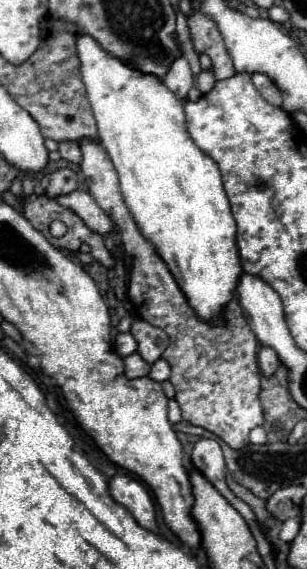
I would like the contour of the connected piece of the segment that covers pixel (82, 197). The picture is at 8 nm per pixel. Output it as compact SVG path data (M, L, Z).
M75 190L67 196L59 196L57 202L65 208L71 208L77 216L99 216L101 220L107 218L107 214L97 206L97 202L87 190Z

